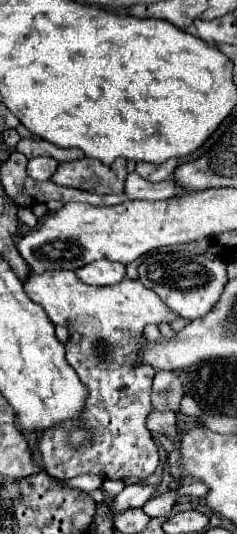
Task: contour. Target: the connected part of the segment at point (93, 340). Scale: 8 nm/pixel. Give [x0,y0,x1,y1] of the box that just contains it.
[24,269,178,481]

